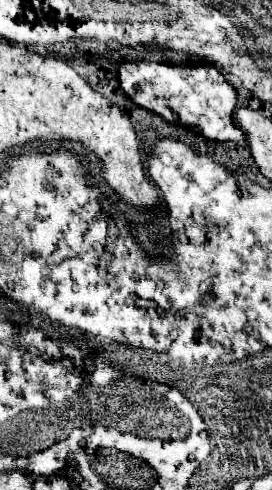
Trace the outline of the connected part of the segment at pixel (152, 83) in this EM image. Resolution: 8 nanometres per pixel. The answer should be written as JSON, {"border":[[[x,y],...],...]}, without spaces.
{"border":[[[126,61],[118,67],[118,79],[122,89],[126,91],[126,95],[138,103],[140,107],[164,117],[168,123],[176,123],[182,125],[194,133],[204,135],[206,139],[216,139],[216,141],[234,141],[234,143],[244,143],[246,135],[240,127],[236,127],[236,123],[232,121],[232,113],[236,113],[236,105],[238,105],[238,93],[236,87],[230,85],[224,75],[212,67],[212,65],[198,65],[198,67],[172,67],[172,65],[164,65],[164,63],[156,63],[156,61]]]}

